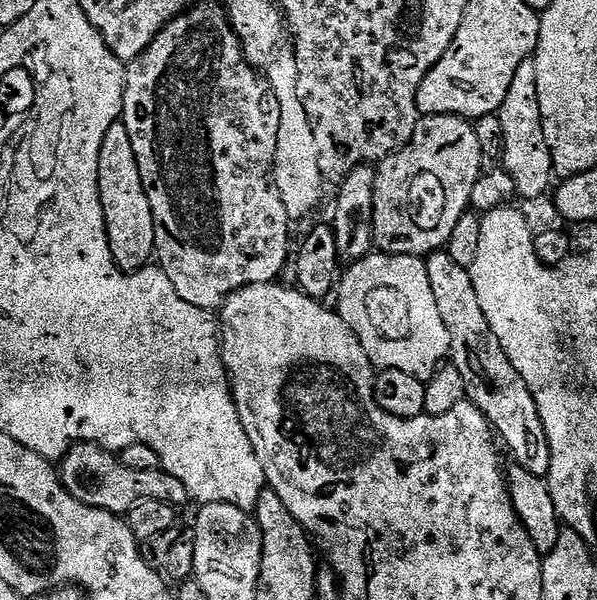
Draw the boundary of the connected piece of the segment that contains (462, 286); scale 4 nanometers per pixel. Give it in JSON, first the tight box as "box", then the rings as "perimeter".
{"box":[425,250,551,480],"perimeter":[[[446,250],[426,256],[425,262],[429,289],[433,289],[437,313],[441,313],[441,321],[445,325],[449,363],[464,382],[466,398],[477,405],[477,409],[481,409],[483,416],[491,423],[505,451],[507,446],[508,453],[515,458],[514,466],[525,469],[525,473],[533,473],[533,477],[546,480],[551,464],[551,442],[545,433],[537,401],[533,401],[533,393],[529,393],[525,381],[521,381],[521,373],[513,369],[513,361],[505,357],[501,341],[497,341],[489,321],[485,319],[481,301],[477,301],[477,289],[473,289],[470,270],[457,265]]]}

